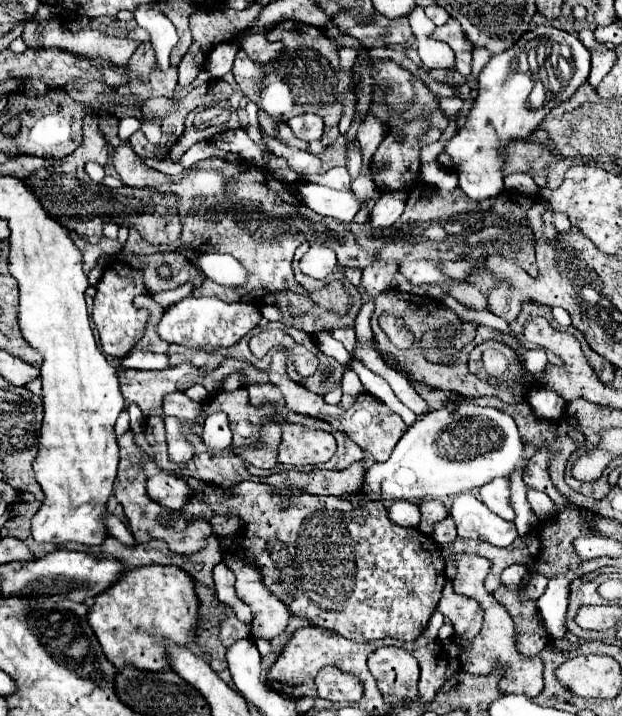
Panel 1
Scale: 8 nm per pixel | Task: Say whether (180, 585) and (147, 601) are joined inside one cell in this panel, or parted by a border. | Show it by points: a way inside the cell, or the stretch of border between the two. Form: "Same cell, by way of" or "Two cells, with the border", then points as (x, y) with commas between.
Same cell, by way of (164, 595)

